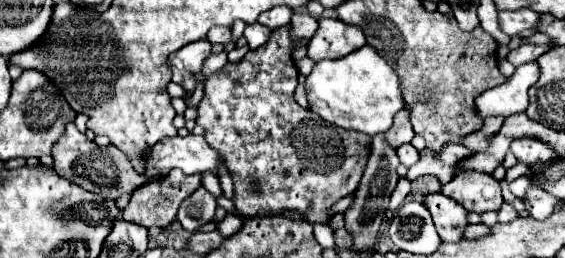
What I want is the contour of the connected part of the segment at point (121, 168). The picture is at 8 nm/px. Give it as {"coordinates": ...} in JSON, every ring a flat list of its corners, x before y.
{"coordinates":[[74,123,66,125,66,133,60,137,60,141,52,149,54,169,64,179,76,183,78,187,104,195,104,199,120,199,122,195,130,195,140,185,148,183,148,175,136,175,136,169,128,163,126,155,118,147,98,147,94,141,90,141,84,133,76,129]]}

